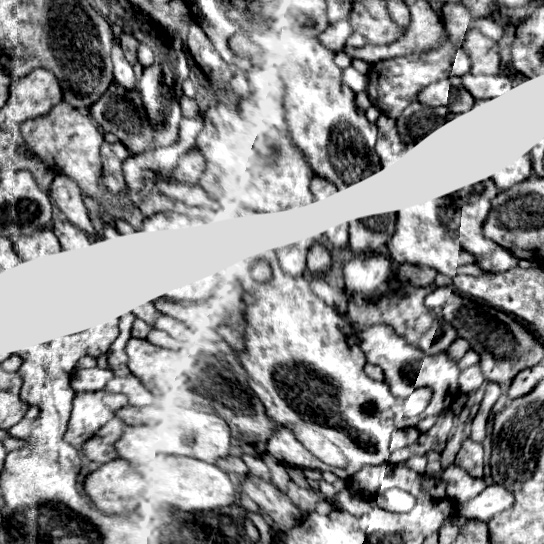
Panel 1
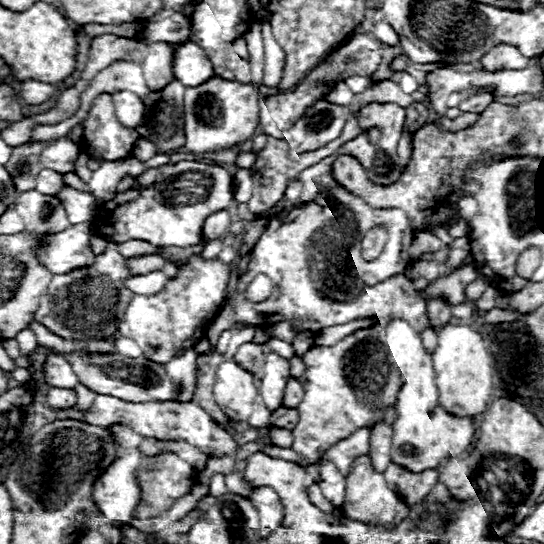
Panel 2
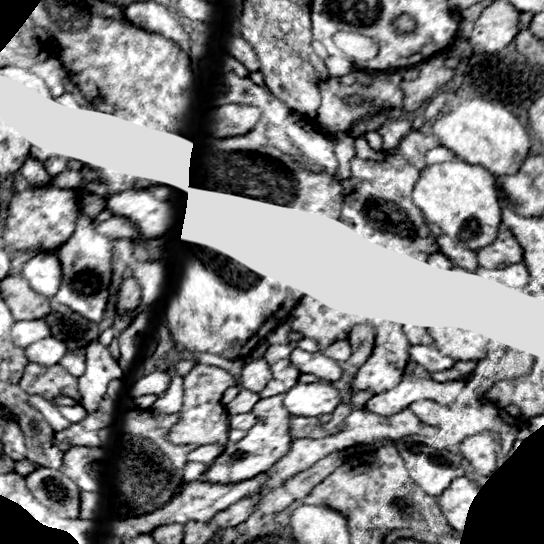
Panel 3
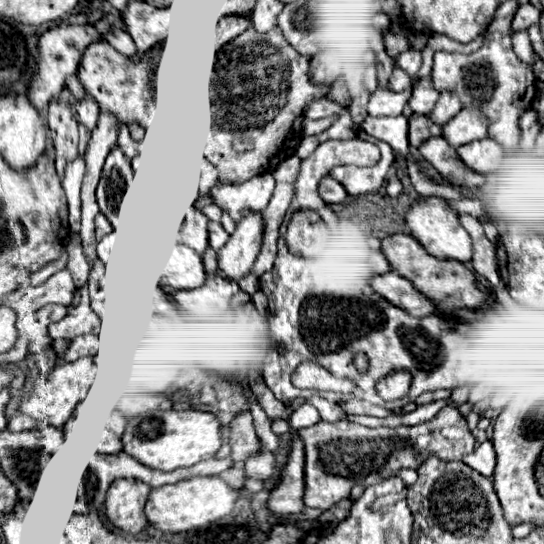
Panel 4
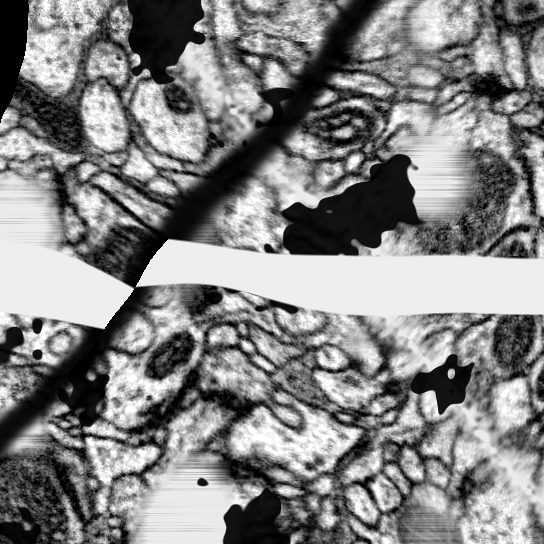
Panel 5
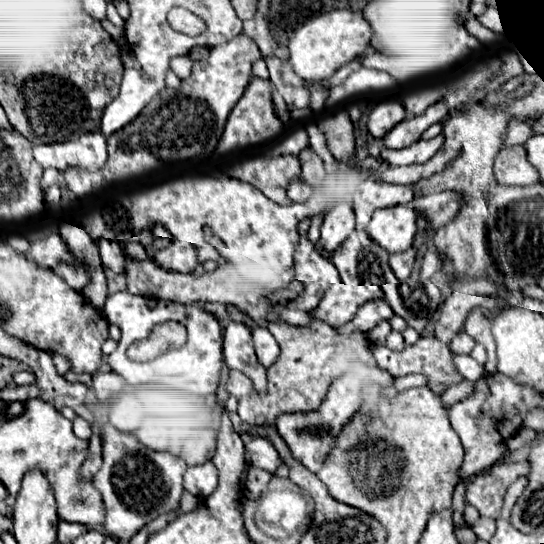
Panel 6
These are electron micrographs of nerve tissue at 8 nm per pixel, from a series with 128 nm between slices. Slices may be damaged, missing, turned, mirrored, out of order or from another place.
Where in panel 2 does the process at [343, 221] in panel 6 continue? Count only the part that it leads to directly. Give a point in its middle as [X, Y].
[164, 325]

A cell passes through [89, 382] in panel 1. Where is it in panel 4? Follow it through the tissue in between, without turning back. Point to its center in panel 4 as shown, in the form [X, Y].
[83, 346]

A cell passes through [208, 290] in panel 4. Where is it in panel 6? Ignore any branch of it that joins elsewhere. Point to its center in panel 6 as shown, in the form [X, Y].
[369, 197]

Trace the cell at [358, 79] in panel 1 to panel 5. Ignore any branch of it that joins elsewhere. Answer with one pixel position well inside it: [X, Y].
[303, 453]

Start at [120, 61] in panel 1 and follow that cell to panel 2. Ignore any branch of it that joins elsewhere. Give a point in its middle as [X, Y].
[173, 420]

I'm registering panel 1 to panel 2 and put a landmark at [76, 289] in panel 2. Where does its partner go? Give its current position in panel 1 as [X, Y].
[236, 75]

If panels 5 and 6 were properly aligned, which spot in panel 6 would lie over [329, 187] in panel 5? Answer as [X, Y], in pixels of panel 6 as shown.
[359, 305]

